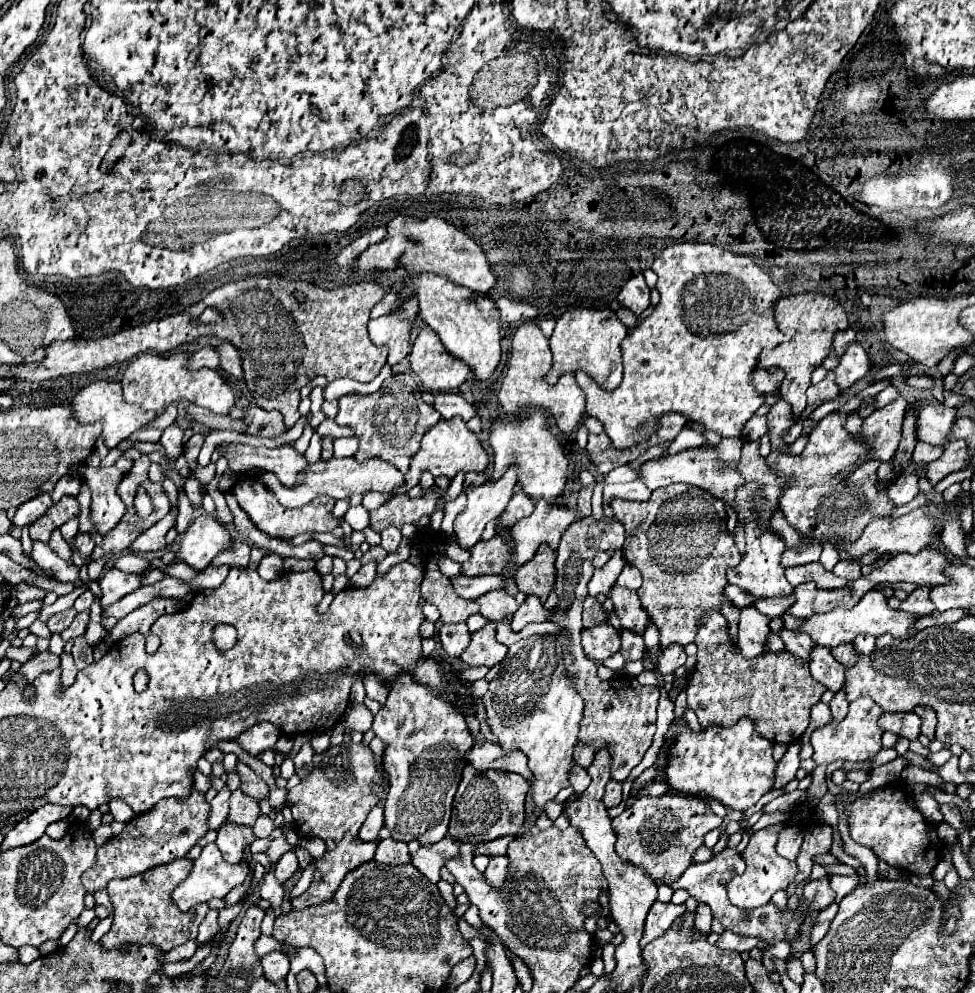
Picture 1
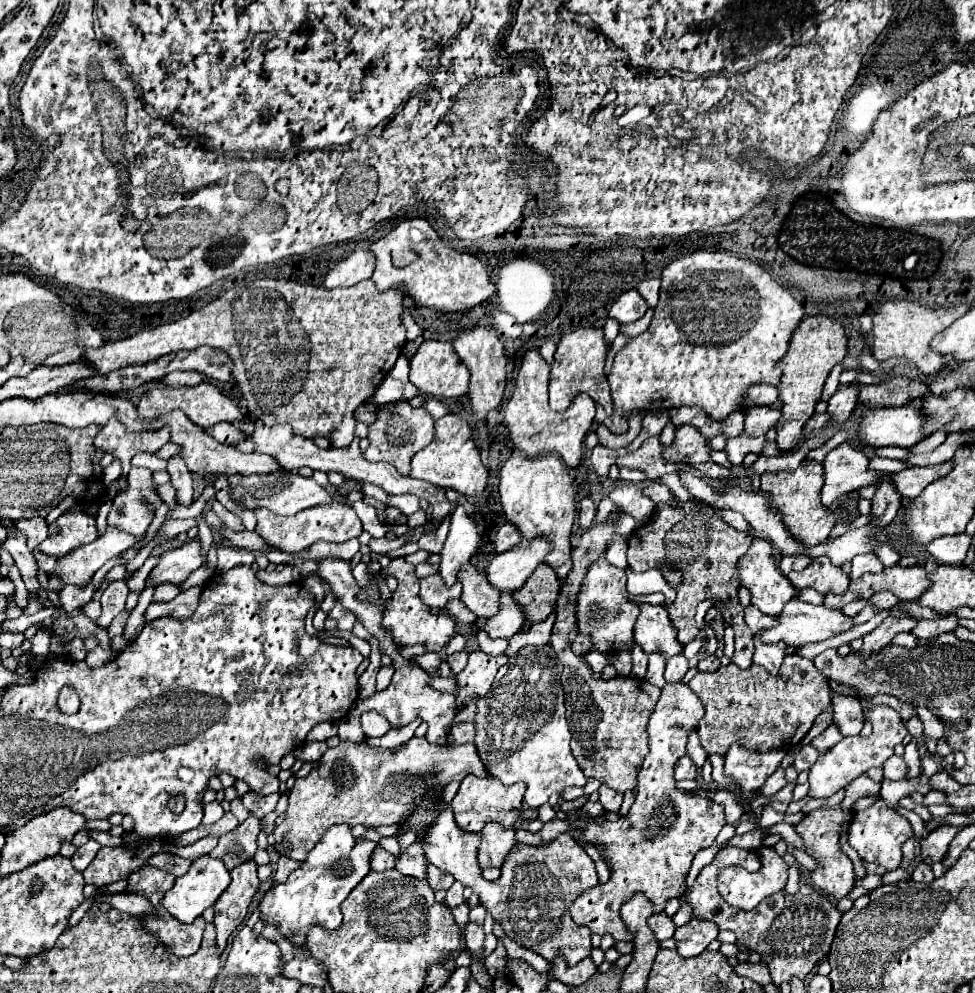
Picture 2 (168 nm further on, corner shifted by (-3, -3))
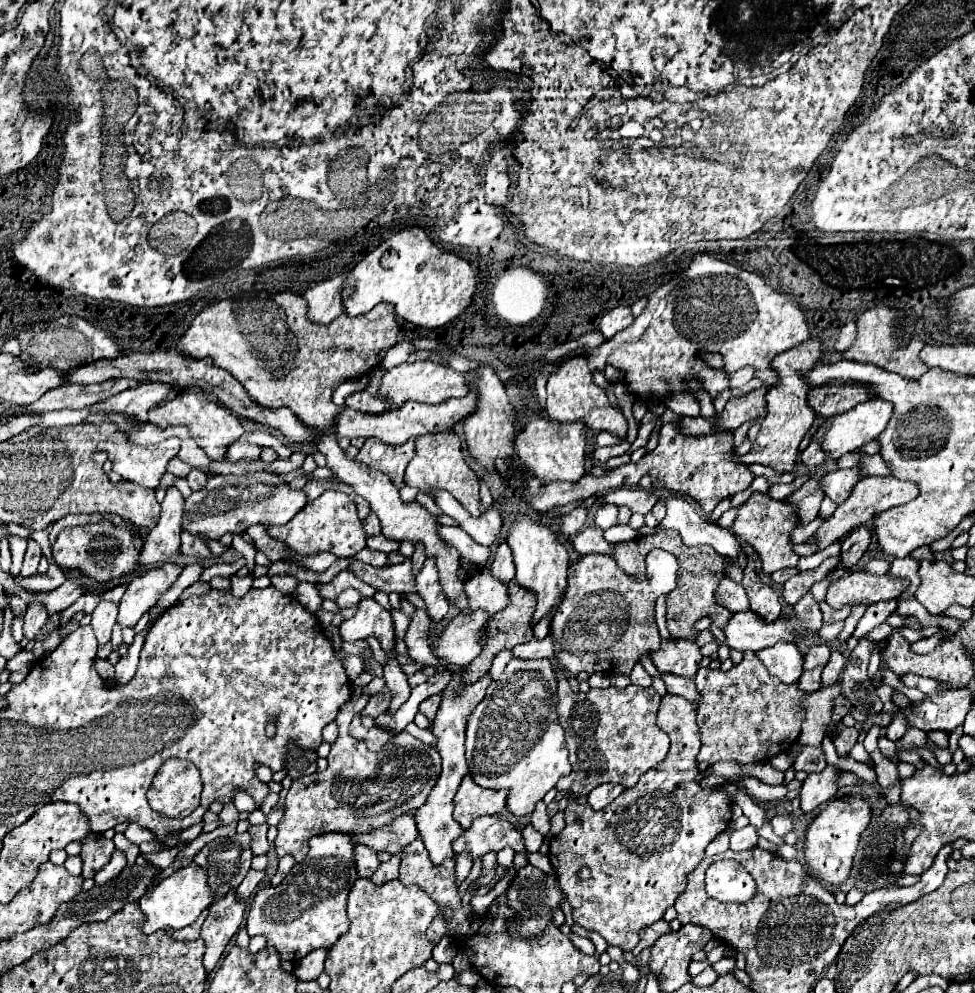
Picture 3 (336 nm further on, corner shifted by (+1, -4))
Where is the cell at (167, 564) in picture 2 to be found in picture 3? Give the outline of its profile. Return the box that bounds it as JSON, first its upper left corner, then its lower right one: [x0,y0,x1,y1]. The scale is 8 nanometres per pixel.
[116,563,182,627]

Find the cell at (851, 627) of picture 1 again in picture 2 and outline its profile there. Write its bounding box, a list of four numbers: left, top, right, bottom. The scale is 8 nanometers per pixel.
[762,598,854,646]

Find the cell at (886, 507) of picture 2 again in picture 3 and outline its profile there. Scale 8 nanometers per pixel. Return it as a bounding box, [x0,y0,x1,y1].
[838,525,872,569]

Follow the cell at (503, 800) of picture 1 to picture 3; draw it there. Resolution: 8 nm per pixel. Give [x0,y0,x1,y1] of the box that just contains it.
[454,775,508,829]

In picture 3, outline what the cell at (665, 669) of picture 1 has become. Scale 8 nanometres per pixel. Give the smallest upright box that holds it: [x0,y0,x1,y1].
[662,675,700,705]

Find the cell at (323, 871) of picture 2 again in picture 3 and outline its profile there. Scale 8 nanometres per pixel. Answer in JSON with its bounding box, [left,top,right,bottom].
[246,835,358,963]

